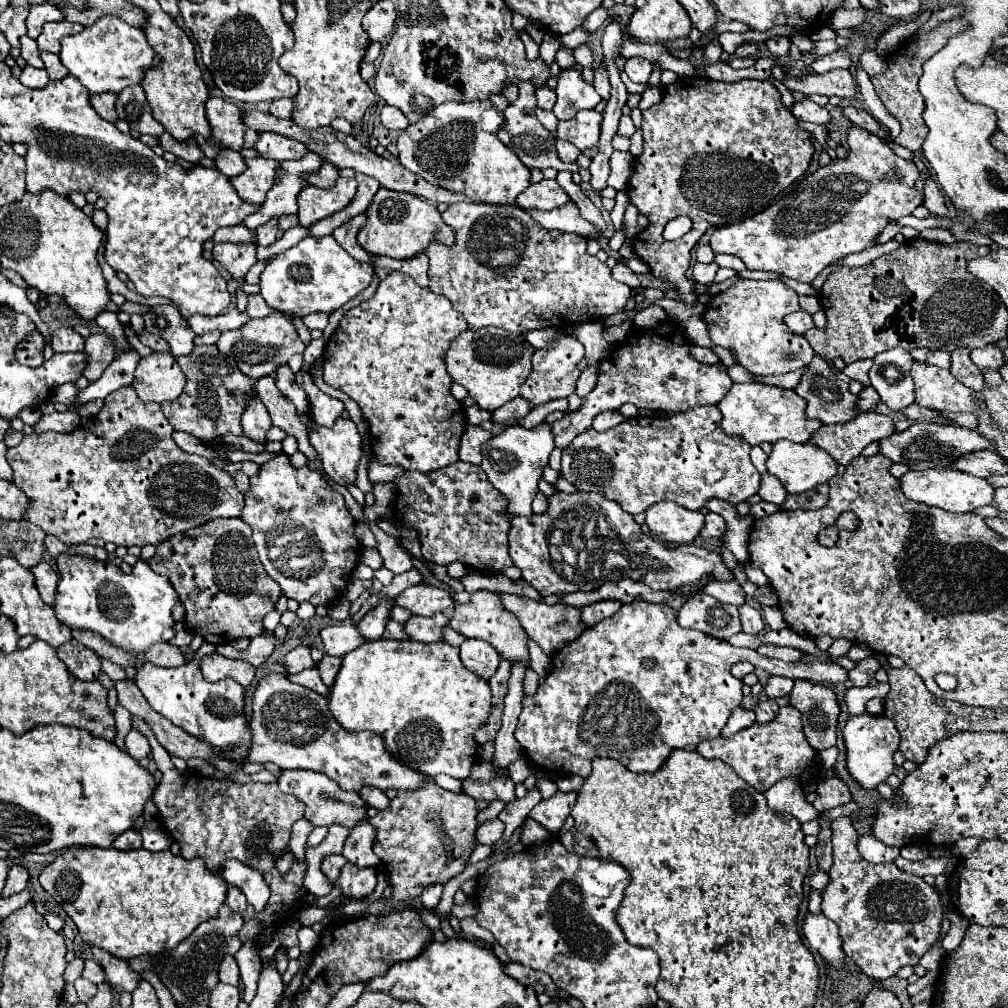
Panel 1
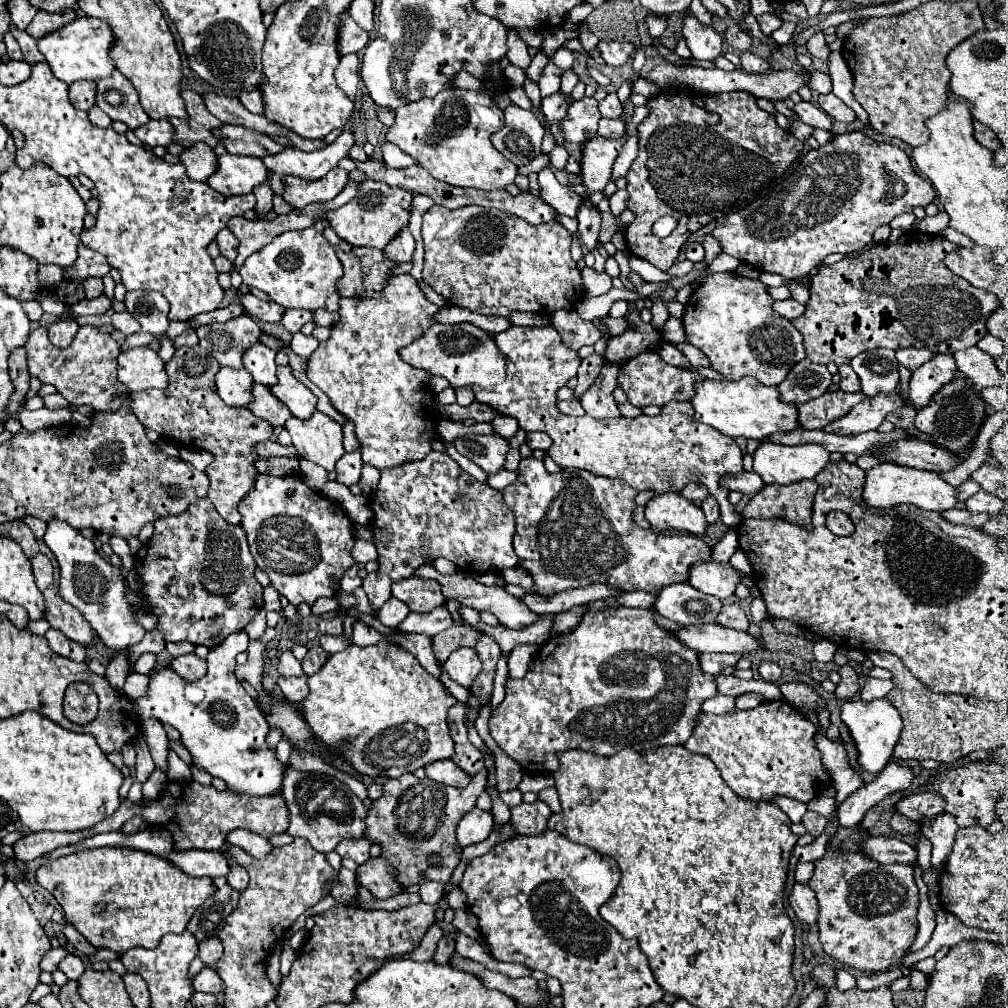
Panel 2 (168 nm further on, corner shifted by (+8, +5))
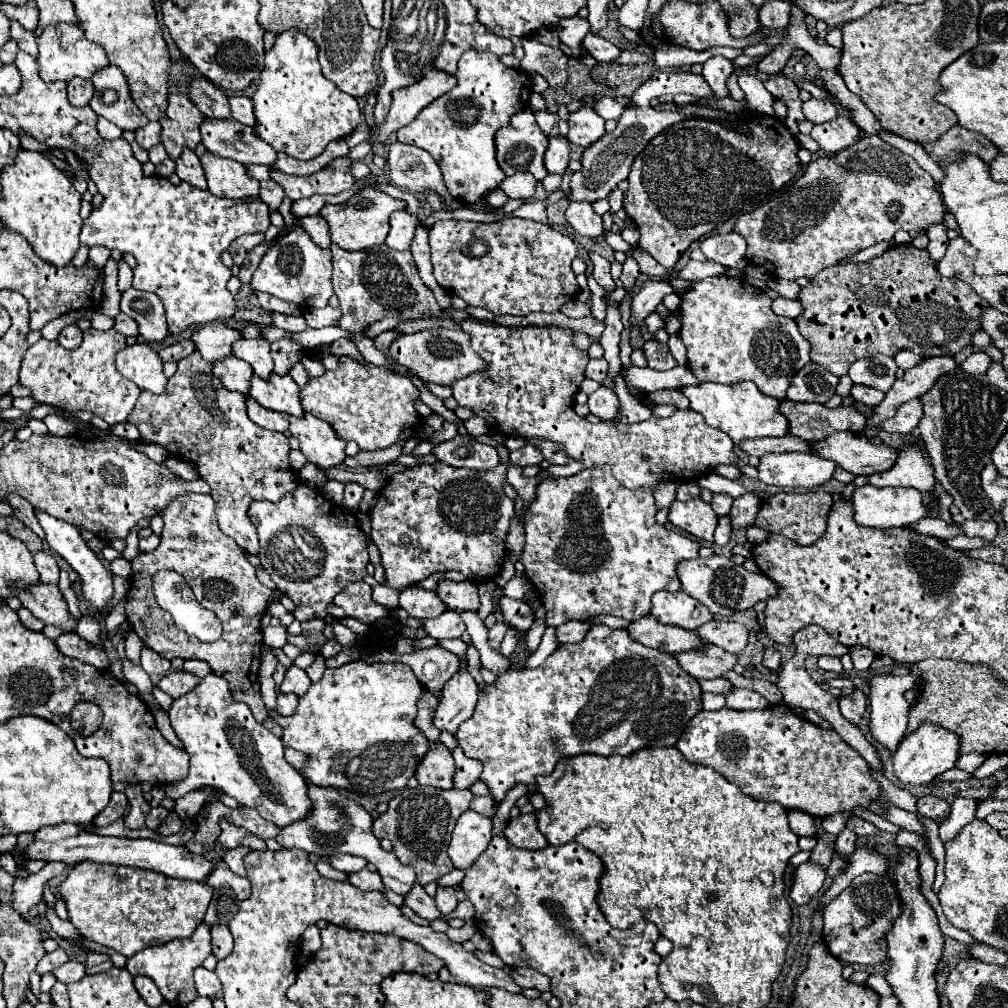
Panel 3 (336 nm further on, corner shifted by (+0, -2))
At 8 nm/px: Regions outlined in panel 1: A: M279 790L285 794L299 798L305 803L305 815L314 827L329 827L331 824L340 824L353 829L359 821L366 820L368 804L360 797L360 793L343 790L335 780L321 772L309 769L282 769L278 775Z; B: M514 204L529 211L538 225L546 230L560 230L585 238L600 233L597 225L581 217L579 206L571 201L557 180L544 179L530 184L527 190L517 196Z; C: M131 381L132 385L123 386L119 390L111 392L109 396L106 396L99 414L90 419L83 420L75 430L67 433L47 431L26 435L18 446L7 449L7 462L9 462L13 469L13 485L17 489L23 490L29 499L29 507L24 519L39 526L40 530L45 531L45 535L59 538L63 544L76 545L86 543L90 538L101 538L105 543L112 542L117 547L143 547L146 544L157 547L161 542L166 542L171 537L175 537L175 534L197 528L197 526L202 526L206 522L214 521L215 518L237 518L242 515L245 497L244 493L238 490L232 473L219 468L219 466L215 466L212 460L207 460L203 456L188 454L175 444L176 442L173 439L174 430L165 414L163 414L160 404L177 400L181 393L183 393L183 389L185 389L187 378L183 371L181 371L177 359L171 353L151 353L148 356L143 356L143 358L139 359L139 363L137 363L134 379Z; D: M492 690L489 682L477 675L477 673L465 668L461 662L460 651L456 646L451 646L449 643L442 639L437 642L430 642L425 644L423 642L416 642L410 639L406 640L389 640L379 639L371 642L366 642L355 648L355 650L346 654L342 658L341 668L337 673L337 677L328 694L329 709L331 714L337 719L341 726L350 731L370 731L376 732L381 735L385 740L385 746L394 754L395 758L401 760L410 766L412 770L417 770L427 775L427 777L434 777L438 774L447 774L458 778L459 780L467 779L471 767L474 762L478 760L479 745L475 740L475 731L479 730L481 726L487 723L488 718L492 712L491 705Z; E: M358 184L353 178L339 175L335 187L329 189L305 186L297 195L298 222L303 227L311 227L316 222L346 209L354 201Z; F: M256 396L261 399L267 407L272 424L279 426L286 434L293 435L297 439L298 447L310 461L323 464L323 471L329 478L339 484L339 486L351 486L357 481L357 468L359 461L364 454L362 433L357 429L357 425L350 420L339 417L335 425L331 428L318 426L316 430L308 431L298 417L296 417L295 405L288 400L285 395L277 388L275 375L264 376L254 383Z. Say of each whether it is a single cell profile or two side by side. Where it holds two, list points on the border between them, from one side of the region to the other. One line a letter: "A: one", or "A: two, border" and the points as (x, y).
A: one
B: two, border (570, 201), (546, 211), (534, 208), (529, 211)
C: two, border (132, 384), (136, 395), (140, 399), (146, 402), (153, 401), (159, 405)
D: one
E: one
F: two, border (308, 431), (307, 435), (310, 445), (320, 460)

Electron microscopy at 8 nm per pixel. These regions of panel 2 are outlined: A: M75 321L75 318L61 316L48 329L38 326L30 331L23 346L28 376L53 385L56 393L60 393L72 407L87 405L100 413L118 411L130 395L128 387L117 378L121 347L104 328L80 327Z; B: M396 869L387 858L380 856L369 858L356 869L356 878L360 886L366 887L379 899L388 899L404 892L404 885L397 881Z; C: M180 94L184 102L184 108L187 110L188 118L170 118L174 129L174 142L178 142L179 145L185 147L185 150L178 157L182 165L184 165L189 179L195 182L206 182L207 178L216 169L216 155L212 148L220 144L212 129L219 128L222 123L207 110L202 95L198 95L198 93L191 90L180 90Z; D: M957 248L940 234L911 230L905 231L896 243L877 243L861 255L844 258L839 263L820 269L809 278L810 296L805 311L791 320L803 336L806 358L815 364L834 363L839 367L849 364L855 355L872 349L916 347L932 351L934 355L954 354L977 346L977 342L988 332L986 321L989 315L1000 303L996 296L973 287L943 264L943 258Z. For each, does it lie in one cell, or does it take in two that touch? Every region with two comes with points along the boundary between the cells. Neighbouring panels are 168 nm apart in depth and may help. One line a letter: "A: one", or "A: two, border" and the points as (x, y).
A: two, border (79, 326), (70, 343), (64, 347), (56, 346), (47, 338), (48, 329)
B: one
C: two, border (185, 148), (198, 141), (206, 143), (211, 148)
D: one

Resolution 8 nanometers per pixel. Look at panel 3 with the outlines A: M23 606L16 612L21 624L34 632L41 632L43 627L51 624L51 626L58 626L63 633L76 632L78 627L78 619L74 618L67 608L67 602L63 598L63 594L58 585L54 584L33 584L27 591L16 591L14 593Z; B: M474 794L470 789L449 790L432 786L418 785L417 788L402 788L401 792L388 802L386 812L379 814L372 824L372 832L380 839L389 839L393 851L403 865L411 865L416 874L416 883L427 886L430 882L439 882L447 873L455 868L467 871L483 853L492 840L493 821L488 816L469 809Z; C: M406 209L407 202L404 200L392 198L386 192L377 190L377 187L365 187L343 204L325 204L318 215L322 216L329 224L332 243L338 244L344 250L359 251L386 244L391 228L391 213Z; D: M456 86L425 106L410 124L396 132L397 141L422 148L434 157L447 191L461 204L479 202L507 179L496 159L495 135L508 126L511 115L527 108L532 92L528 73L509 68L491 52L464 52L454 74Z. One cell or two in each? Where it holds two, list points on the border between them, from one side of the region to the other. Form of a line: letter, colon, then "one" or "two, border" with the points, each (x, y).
A: two, border (23, 607), (26, 607), (46, 624)
B: two, border (469, 809), (466, 809), (458, 817), (447, 841), (447, 855), (455, 867)
C: one
D: one

